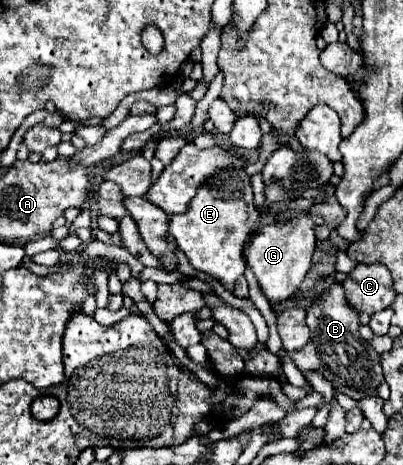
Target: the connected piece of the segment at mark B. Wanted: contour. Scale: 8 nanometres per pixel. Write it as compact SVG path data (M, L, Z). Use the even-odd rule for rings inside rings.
M331 281L331 285L307 309L307 327L313 335L309 343L297 353L289 353L297 369L323 373L337 391L351 399L363 399L377 391L383 381L381 357L359 337L359 313L355 313L355 309L347 309L347 301L343 301L343 287L339 283Z

